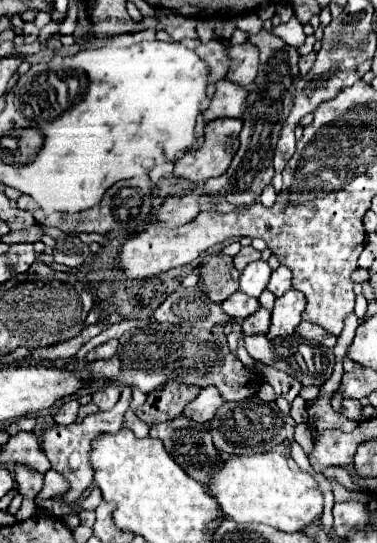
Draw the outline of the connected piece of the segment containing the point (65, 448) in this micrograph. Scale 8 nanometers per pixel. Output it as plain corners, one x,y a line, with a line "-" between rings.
124,387
122,389
122,395
120,395
120,401
108,409
108,411
100,411
98,415
88,415
88,419
84,419
82,423
72,423
72,425
54,425
54,427
48,427
48,429
42,429
42,439
40,439
40,449
44,451
44,455
48,457
48,461
52,463
52,469
58,471
70,485
70,489
56,497
60,503
76,503
80,499
80,495
84,493
84,489
88,485
92,485
94,481
94,469
90,465
90,453
92,453
92,441
102,435
102,433
118,433
122,429
122,423
124,423
124,413
130,405
130,387

